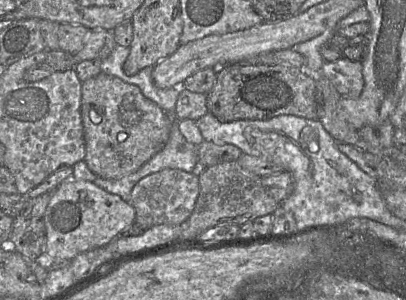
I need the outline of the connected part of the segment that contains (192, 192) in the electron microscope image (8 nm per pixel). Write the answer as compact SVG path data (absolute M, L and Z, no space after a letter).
M166 168L141 179L131 192L130 202L136 211L136 221L144 230L160 224L181 225L192 214L199 196L199 176L180 169Z

